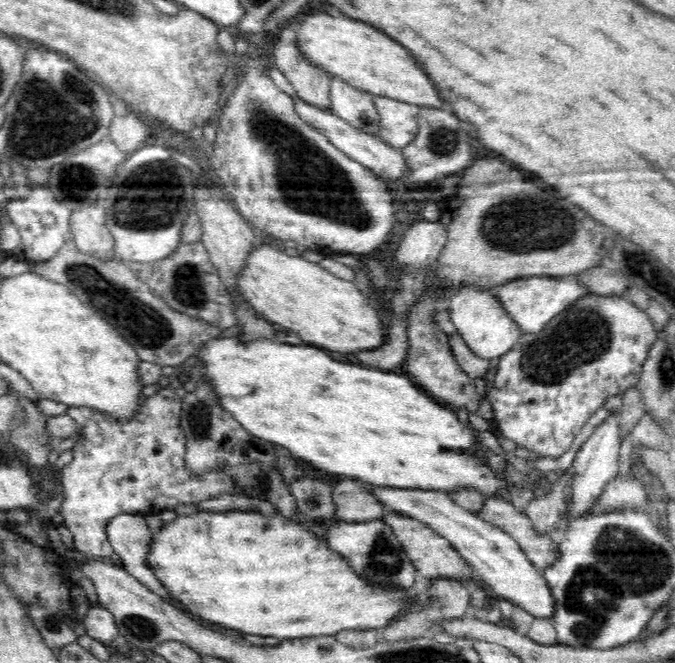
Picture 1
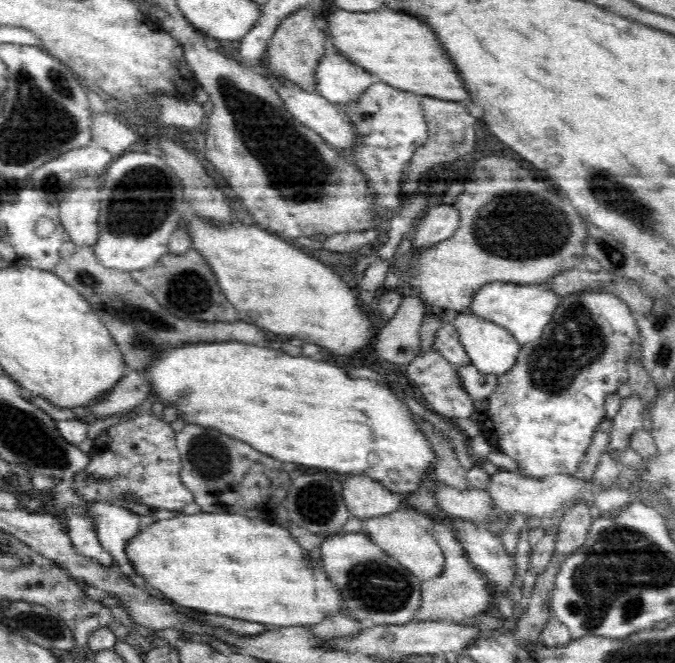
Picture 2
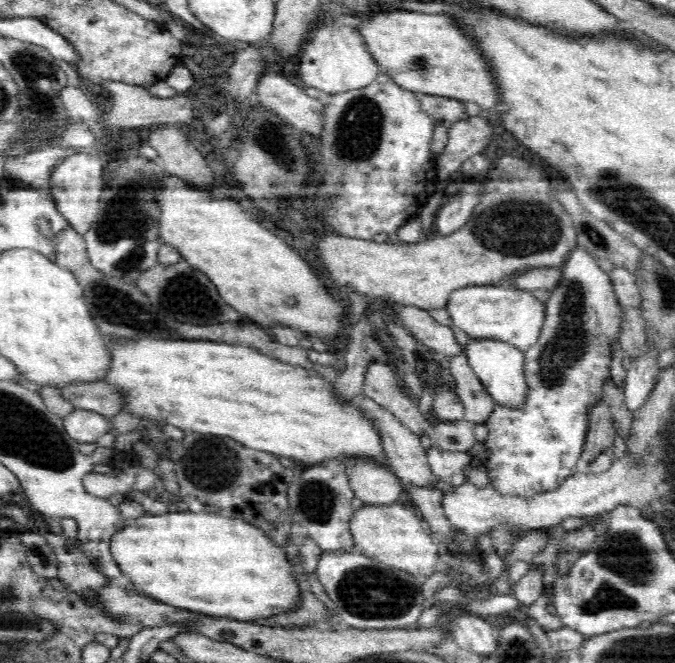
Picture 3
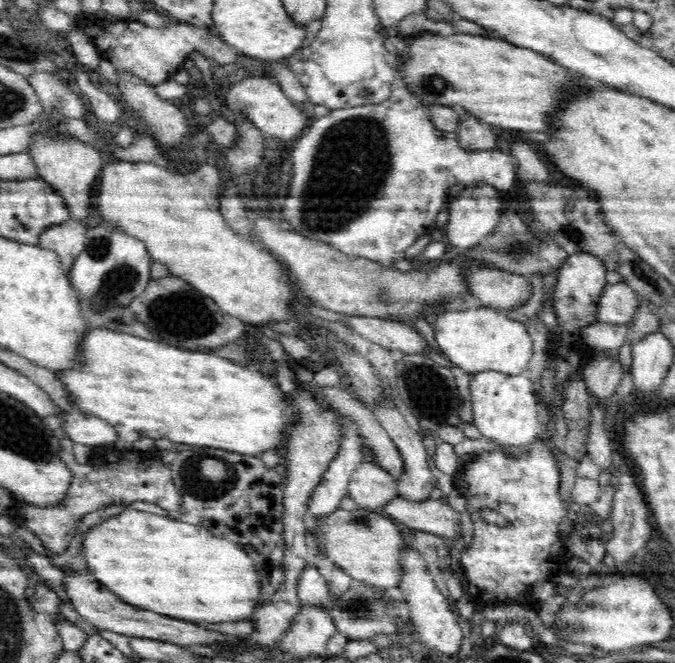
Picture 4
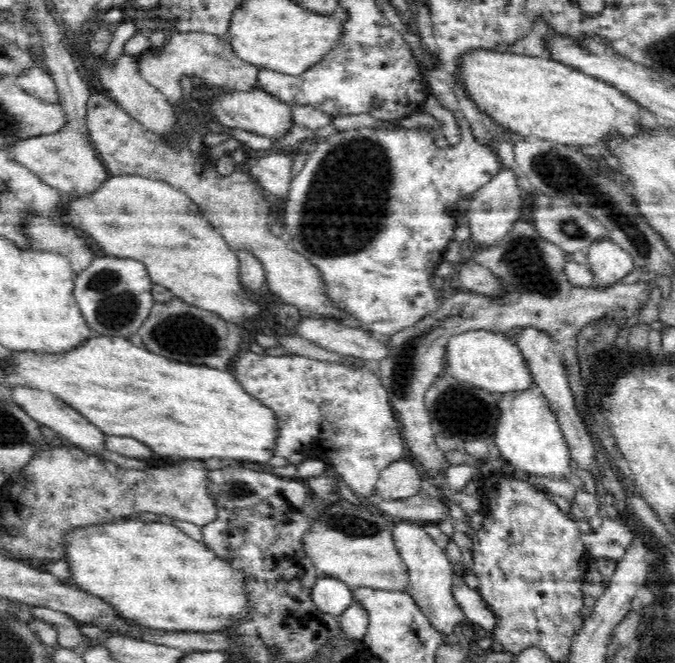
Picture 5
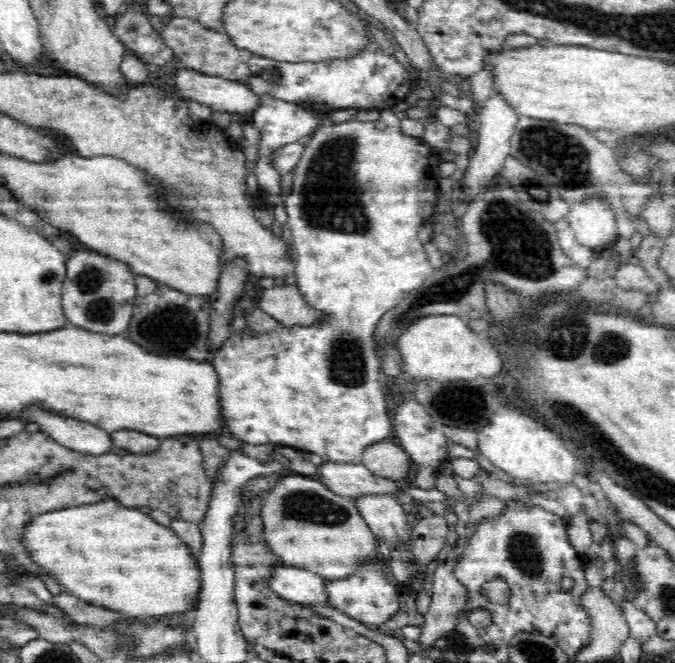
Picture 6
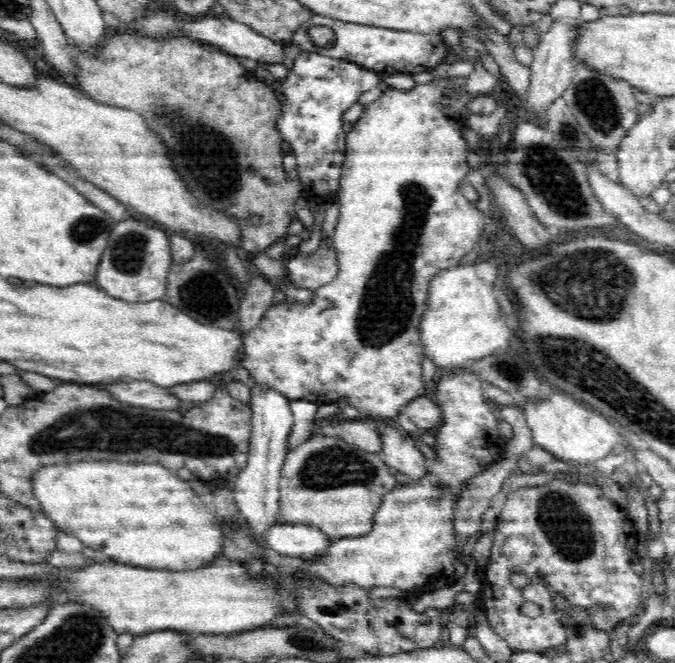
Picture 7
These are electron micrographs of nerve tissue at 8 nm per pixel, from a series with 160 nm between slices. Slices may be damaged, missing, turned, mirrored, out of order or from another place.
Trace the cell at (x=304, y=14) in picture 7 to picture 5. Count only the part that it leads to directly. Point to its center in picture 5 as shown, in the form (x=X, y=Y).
(x=186, y=55)

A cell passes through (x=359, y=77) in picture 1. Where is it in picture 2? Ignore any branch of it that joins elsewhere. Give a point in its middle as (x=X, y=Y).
(x=400, y=52)

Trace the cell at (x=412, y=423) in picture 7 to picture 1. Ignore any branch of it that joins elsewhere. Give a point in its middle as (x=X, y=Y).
(x=351, y=506)

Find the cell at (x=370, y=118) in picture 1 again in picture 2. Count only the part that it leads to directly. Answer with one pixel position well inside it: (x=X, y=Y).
(x=340, y=83)

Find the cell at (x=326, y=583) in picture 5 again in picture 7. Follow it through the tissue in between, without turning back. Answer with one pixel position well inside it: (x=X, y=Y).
(x=295, y=540)

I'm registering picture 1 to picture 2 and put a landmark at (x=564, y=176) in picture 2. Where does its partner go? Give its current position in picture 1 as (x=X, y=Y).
(x=569, y=172)

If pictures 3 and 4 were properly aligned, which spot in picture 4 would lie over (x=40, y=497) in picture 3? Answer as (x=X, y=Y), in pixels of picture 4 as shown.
(x=30, y=500)

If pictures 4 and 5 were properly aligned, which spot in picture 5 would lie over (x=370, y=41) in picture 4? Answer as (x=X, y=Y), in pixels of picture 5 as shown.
(x=378, y=47)

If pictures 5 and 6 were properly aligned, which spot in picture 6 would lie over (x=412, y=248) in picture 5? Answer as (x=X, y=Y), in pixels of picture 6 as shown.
(x=396, y=224)

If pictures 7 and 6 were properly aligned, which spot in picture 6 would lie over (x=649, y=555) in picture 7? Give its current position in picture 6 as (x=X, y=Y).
(x=612, y=591)

